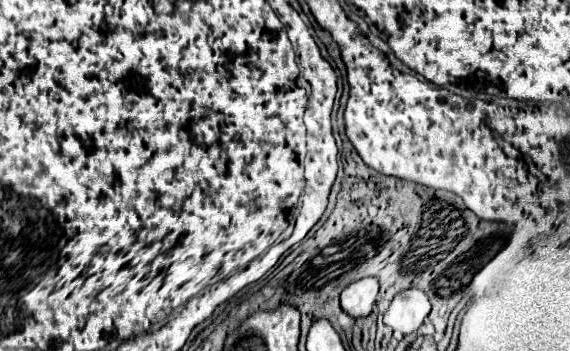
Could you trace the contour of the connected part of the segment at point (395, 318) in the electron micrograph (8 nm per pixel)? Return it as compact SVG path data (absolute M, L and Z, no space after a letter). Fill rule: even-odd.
M409 288L399 292L391 300L391 306L383 316L383 322L401 334L411 334L425 322L429 312L429 298L421 290Z

